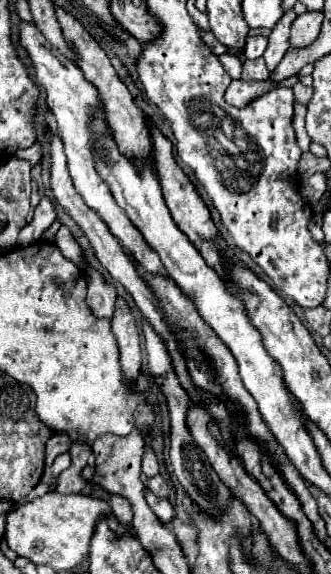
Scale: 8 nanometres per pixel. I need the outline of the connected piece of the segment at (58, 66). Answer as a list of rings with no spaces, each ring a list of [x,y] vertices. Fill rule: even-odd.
[[[19,20],[19,44],[27,50],[27,56],[31,60],[33,72],[35,72],[35,82],[47,94],[47,106],[55,116],[57,134],[63,140],[63,150],[65,150],[65,156],[67,156],[67,166],[69,166],[69,174],[71,174],[75,190],[105,220],[105,224],[109,226],[113,236],[125,246],[125,250],[127,252],[133,250],[133,258],[137,258],[137,262],[141,262],[141,266],[145,266],[145,270],[153,270],[153,274],[167,274],[167,270],[161,264],[159,256],[143,242],[143,236],[129,222],[125,212],[115,204],[115,200],[113,200],[113,196],[109,192],[109,186],[95,172],[95,162],[93,162],[93,144],[95,144],[95,140],[93,140],[93,134],[87,128],[87,122],[89,122],[91,112],[93,112],[91,108],[103,110],[101,102],[99,102],[99,96],[97,96],[97,88],[85,80],[85,76],[77,68],[77,64],[69,62],[69,58],[65,54],[61,54],[57,48],[53,50],[51,42],[45,40],[45,36],[39,32],[39,28],[33,22]]]

